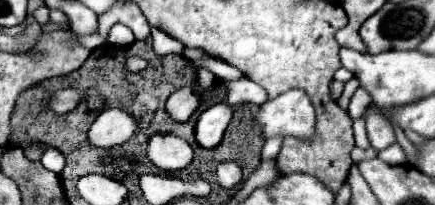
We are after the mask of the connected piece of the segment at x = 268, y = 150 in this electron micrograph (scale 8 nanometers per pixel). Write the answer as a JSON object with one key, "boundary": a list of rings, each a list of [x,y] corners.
{"boundary":[[[273,136],[265,142],[263,146],[263,152],[261,152],[261,158],[263,160],[271,160],[271,158],[277,158],[279,150],[281,150],[281,144],[283,144],[283,136]]]}

